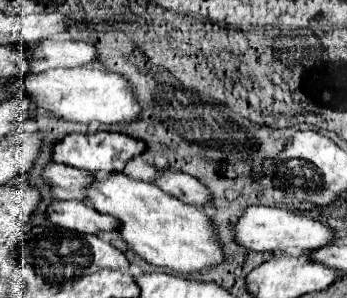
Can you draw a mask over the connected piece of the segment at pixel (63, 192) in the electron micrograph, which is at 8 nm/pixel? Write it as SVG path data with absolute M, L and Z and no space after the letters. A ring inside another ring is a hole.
M50 162L42 170L42 178L50 184L50 192L58 200L86 200L84 188L92 176L84 170Z

